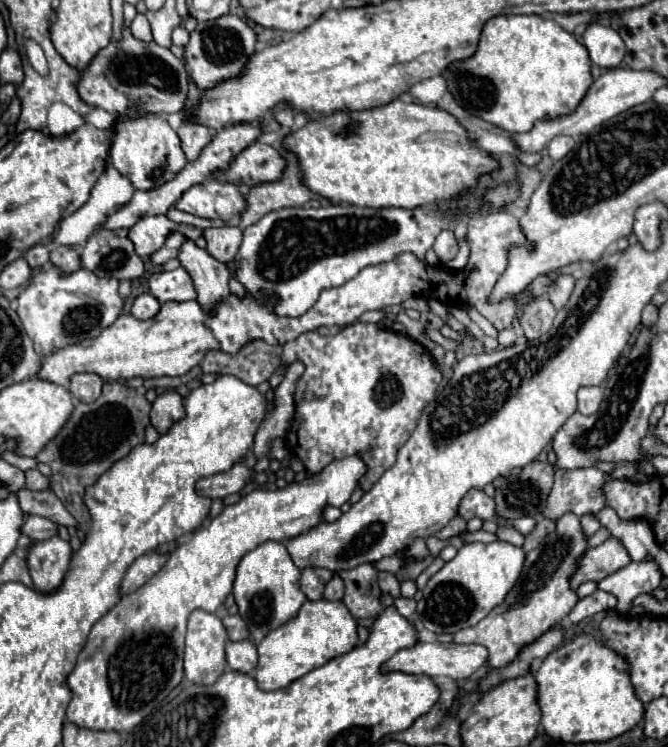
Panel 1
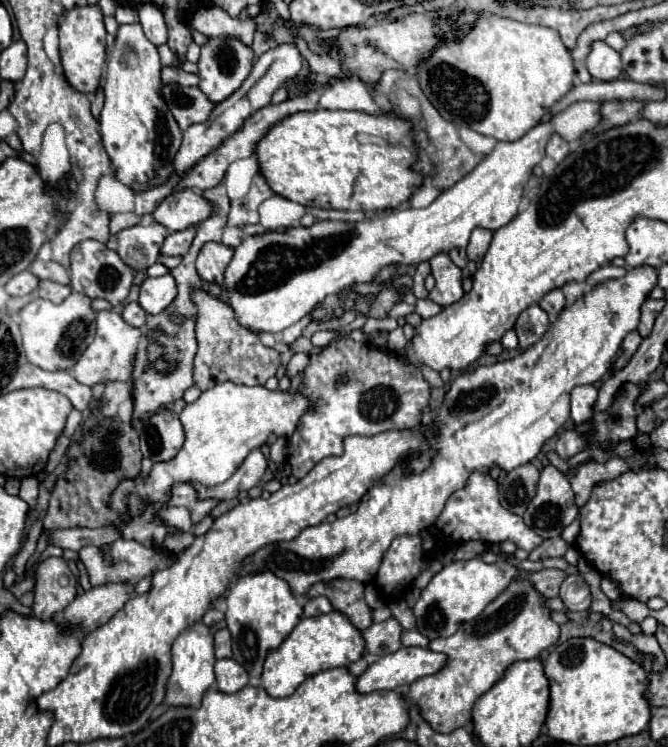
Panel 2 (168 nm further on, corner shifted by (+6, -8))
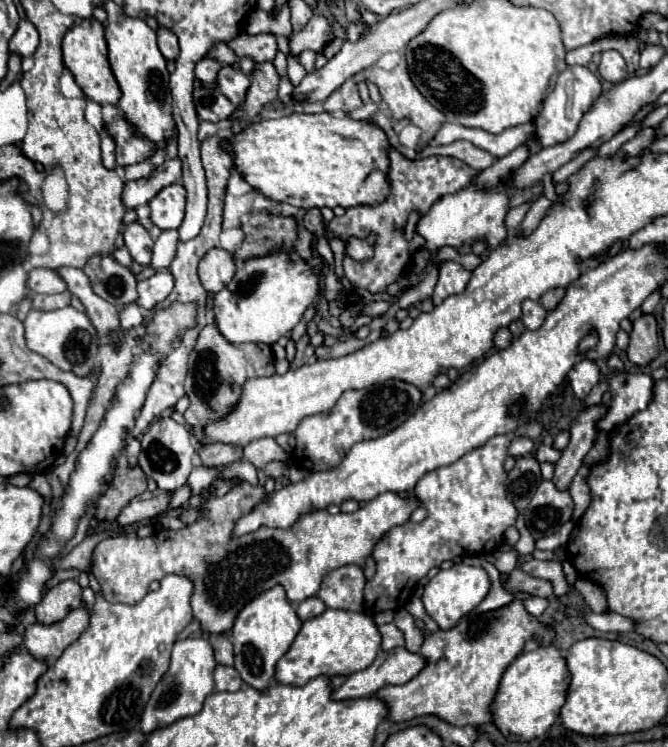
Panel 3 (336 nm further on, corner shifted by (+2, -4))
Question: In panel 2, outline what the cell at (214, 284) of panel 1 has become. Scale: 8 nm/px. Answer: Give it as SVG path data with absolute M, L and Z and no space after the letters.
M203 287L193 289L191 301L197 307L195 331L197 331L197 343L199 343L199 349L195 355L193 379L201 391L211 389L213 385L223 381L233 381L239 385L265 385L265 381L277 373L279 353L271 347L265 347L255 333L241 327L233 309L225 301L211 295Z

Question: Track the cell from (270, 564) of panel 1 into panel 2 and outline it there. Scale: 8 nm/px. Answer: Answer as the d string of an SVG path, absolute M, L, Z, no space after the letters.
M273 571L249 573L237 577L233 587L227 591L225 601L227 601L225 621L233 637L233 659L245 665L251 677L251 685L259 685L267 653L275 649L299 623L299 619L303 617L303 607L293 595L289 583L277 577Z

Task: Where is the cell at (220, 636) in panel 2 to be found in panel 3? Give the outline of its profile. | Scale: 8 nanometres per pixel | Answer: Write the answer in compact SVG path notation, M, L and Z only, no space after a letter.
M229 635L211 637L211 645L215 651L215 661L219 665L233 665L233 645L231 645Z

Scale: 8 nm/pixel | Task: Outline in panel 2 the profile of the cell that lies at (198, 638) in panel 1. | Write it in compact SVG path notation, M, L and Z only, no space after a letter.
M195 623L187 627L173 643L173 673L167 683L165 703L167 705L199 705L203 693L215 683L215 651L213 651L213 633L205 623Z

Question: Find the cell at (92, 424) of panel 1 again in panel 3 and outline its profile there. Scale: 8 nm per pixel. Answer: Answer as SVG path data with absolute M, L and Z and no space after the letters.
M127 465L117 467L109 489L99 497L99 507L95 517L99 521L113 521L119 515L121 507L125 507L133 497L141 495L143 491L147 491L147 479L139 467L135 469Z

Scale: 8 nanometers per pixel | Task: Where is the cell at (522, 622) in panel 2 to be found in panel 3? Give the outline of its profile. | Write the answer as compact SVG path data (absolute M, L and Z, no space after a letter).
M513 601L497 611L471 615L449 631L431 633L419 649L419 655L425 659L425 667L419 675L405 685L379 689L375 697L385 701L389 711L387 717L395 723L419 715L437 715L451 725L479 727L491 723L491 705L503 671L519 653L523 653L525 643L535 637L551 643L553 629L541 625L533 615L529 615L521 601Z

